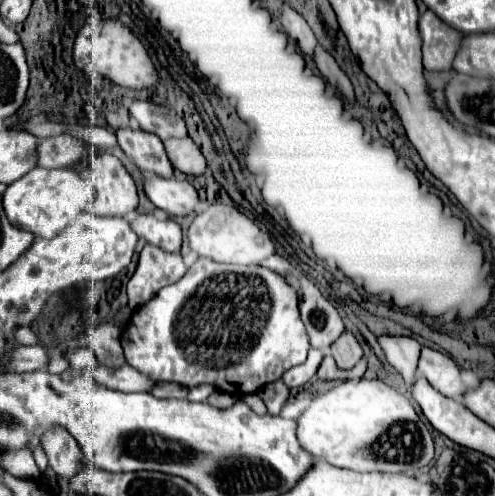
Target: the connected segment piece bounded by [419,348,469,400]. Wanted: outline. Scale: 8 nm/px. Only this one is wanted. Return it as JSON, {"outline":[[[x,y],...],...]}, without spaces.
{"outline":[[[423,348],[421,360],[419,360],[419,372],[429,380],[429,384],[439,390],[441,394],[461,400],[463,394],[469,390],[459,376],[457,364],[443,352]]]}

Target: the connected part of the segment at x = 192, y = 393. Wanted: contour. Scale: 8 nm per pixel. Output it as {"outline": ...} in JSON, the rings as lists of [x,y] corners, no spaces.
{"outline":[[[209,384],[195,386],[195,388],[189,390],[189,400],[193,400],[193,402],[205,402],[213,390],[215,390],[215,388],[211,388]]]}

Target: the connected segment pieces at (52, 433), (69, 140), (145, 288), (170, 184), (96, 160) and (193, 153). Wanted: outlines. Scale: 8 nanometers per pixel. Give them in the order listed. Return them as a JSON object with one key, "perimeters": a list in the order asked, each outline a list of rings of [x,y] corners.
{"perimeters":[[[[61,426],[49,428],[41,436],[41,446],[49,458],[49,466],[57,476],[69,478],[83,470],[83,454],[77,440]]],[[[69,134],[43,138],[39,144],[39,160],[37,162],[43,168],[69,166],[83,158],[87,158],[87,150],[85,150],[83,142]]],[[[145,244],[139,254],[137,270],[127,284],[131,310],[147,304],[163,286],[177,282],[185,270],[179,252],[165,252],[153,244]]],[[[147,178],[145,180],[147,198],[171,216],[187,216],[199,202],[197,190],[187,180],[167,180],[167,178]]],[[[97,154],[89,160],[89,180],[97,196],[89,212],[97,216],[133,216],[139,196],[131,174],[113,154]]],[[[191,138],[185,140],[165,140],[165,150],[171,164],[183,174],[201,176],[207,170],[207,162]]]]}

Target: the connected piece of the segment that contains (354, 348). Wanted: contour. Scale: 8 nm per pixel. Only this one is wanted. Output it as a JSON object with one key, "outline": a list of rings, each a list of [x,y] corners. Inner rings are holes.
{"outline":[[[343,332],[331,346],[331,354],[337,360],[337,364],[345,370],[357,364],[357,360],[363,356],[363,350],[355,336],[351,332]]]}

